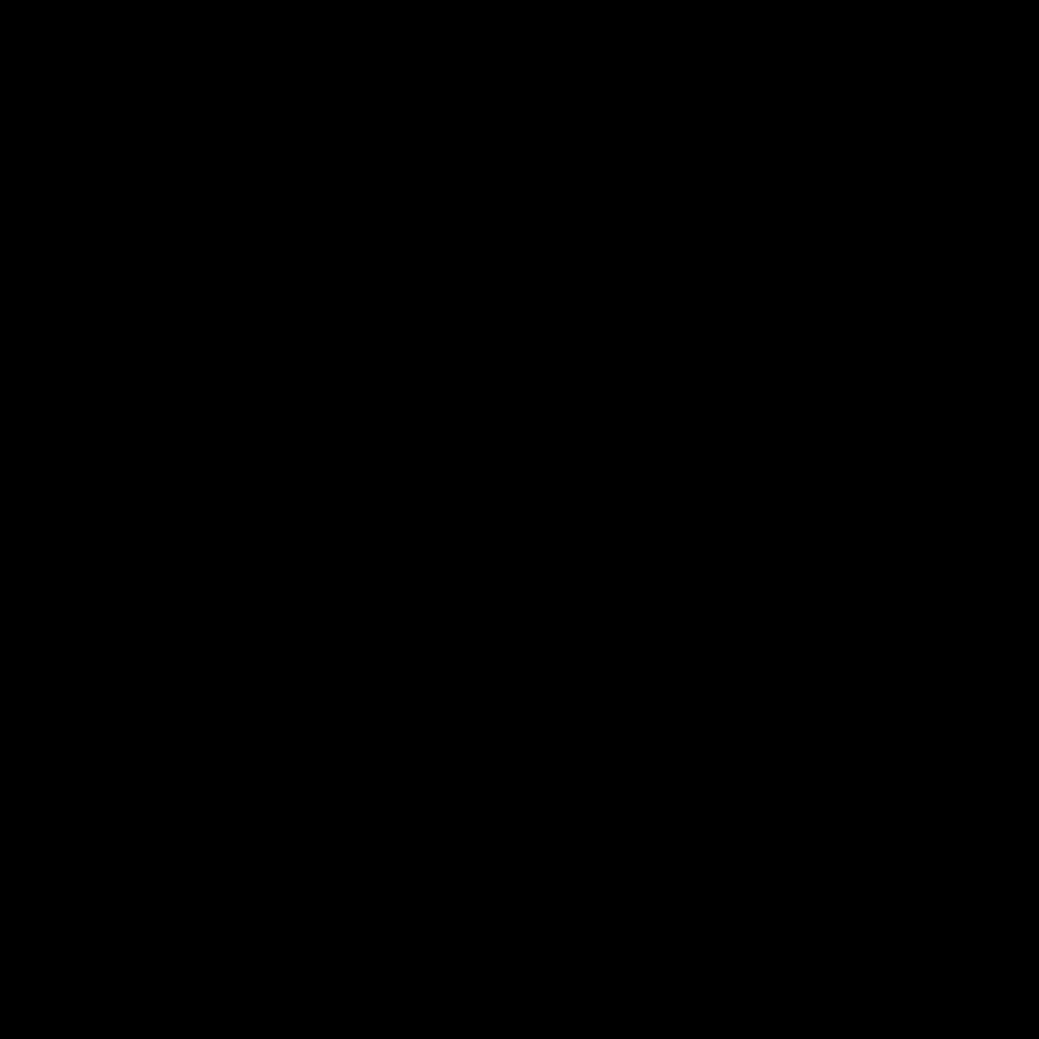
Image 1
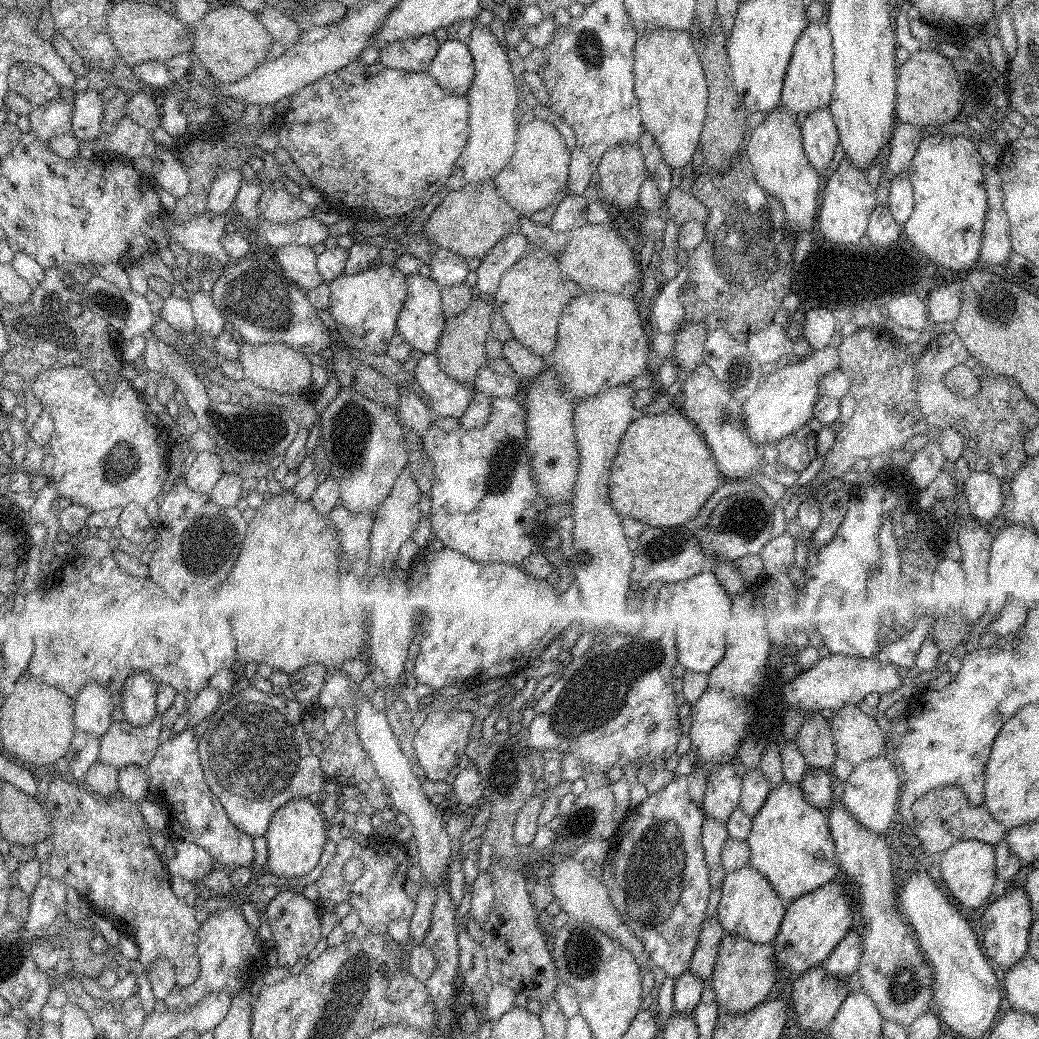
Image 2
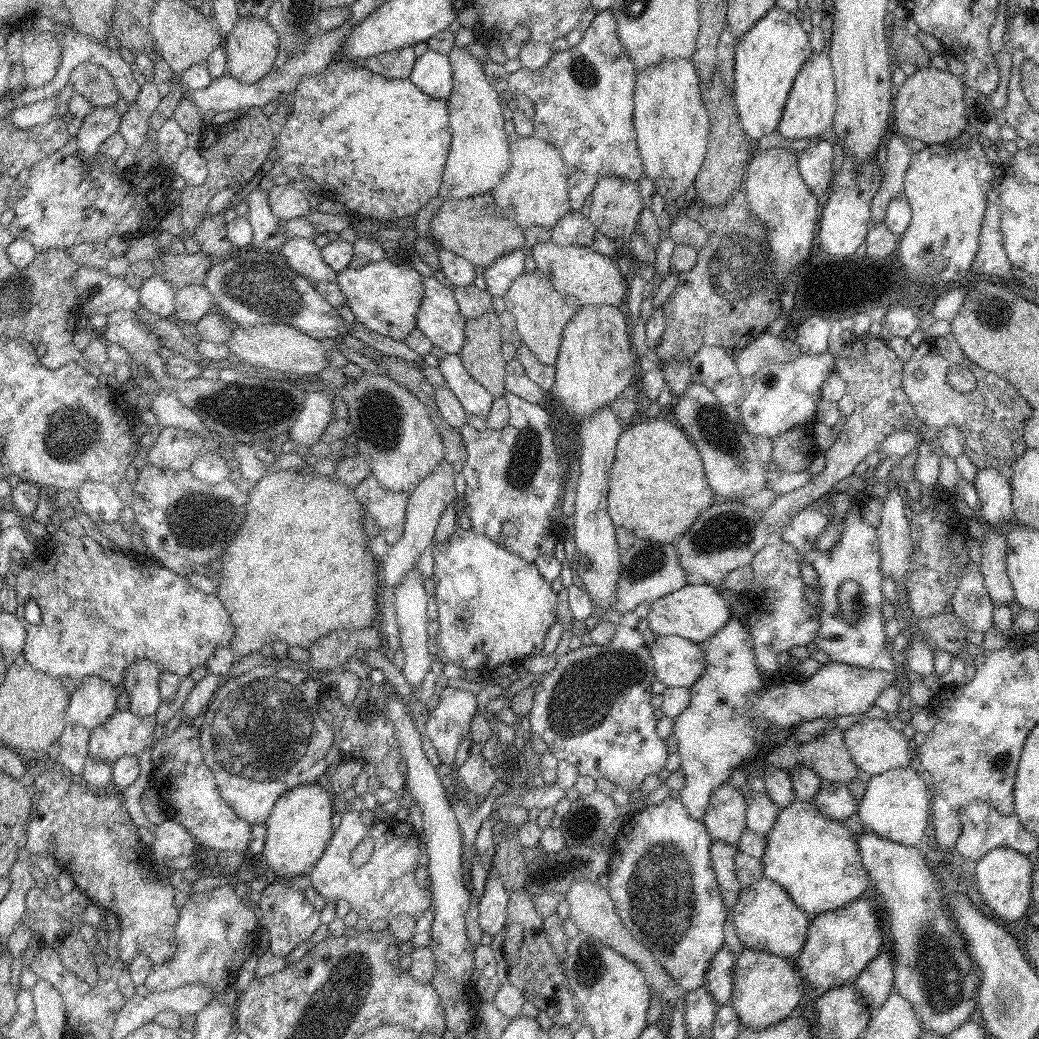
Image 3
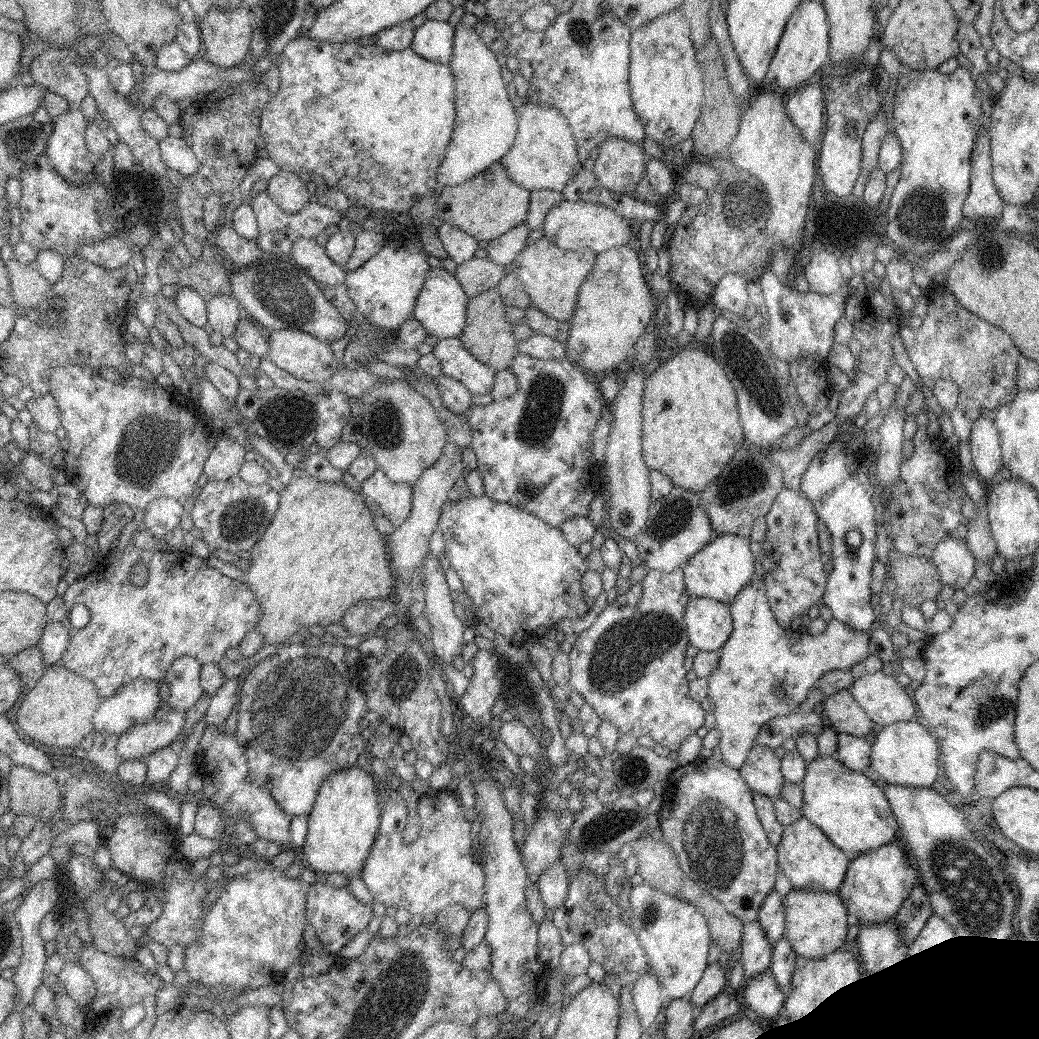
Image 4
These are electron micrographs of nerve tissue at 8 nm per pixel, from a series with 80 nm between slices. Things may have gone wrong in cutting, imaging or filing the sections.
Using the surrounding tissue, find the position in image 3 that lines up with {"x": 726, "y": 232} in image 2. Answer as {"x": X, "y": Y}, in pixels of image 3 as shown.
{"x": 719, "y": 253}

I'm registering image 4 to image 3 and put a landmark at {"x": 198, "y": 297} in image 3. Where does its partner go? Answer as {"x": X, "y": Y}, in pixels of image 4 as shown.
{"x": 223, "y": 303}

